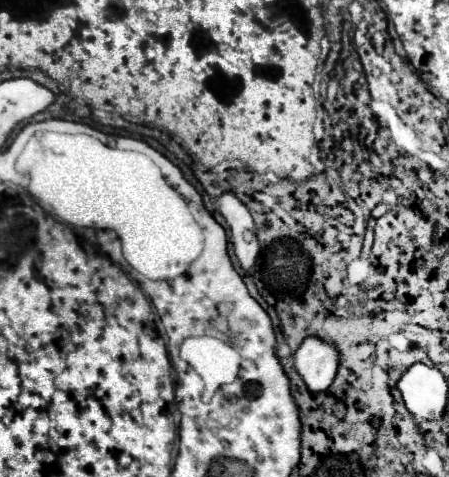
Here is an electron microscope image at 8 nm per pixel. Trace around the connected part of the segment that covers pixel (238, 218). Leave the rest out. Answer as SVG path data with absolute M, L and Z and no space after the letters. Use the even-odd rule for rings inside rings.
M227 191L219 197L219 211L223 213L229 229L231 229L231 239L235 247L235 255L241 263L241 267L247 271L253 267L259 255L259 241L255 233L255 223L253 217L243 201L237 199L233 191Z

